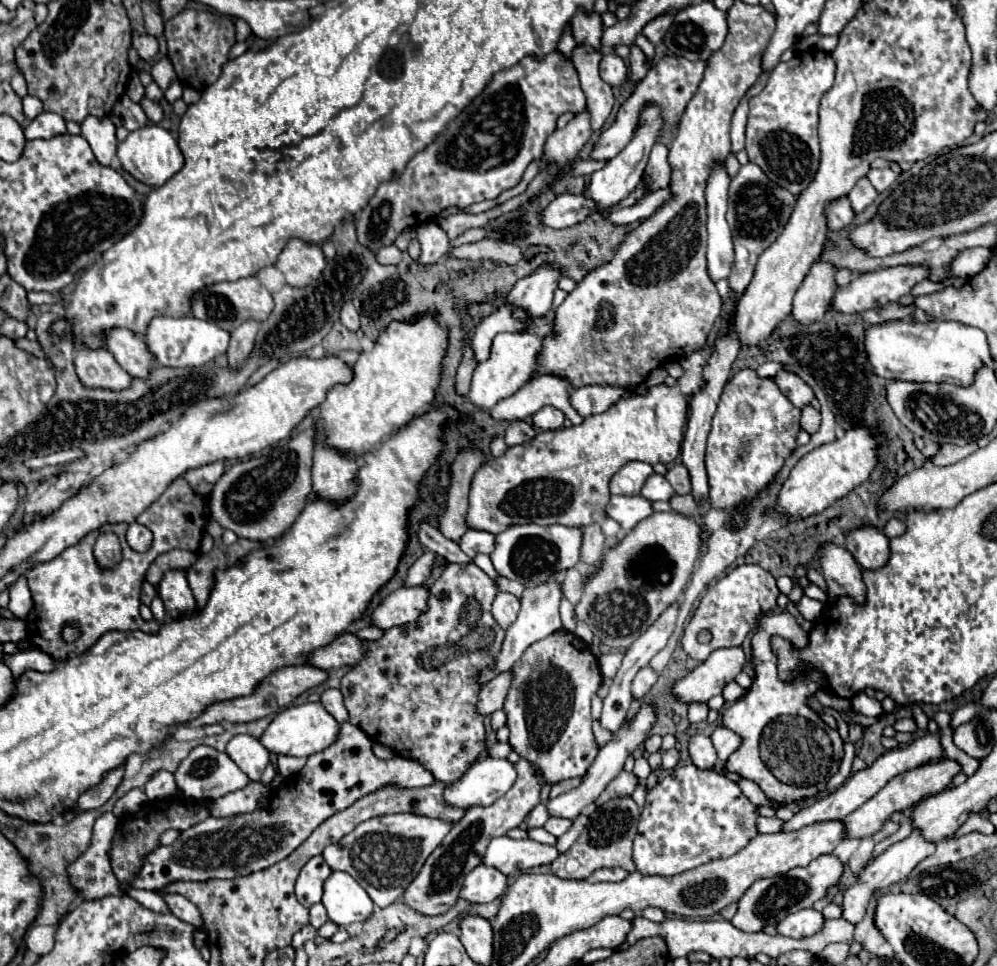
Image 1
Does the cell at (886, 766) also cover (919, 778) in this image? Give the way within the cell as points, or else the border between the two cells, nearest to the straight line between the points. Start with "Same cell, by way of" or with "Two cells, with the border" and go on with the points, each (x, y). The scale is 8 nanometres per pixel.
Two cells, with the border (855, 811), (873, 798), (895, 776), (925, 764), (938, 764), (947, 758)

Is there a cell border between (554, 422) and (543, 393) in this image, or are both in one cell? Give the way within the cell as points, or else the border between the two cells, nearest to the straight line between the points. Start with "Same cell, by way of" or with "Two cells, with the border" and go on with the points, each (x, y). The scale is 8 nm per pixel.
Two cells, with the border (531, 418), (533, 414), (536, 414), (541, 408), (548, 405), (558, 408), (566, 417)

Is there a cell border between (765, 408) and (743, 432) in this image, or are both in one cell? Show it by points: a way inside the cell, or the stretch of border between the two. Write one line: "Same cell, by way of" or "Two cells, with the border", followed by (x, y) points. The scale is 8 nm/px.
Same cell, by way of (755, 424)

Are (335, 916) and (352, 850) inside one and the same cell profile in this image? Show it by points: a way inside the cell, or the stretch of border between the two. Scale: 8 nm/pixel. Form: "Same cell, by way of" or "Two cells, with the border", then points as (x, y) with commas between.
Two cells, with the border (332, 871), (343, 871), (353, 876), (371, 897), (375, 908)

